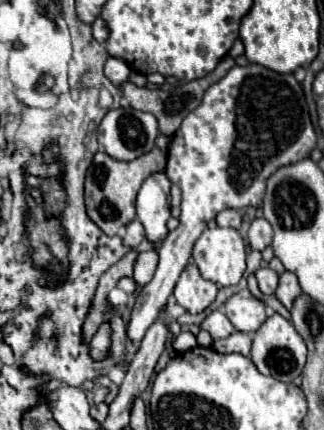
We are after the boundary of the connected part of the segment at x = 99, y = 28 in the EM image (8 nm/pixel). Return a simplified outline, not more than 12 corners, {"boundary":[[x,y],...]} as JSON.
{"boundary":[[95,18],[93,38],[103,44],[109,28],[103,18]]}

